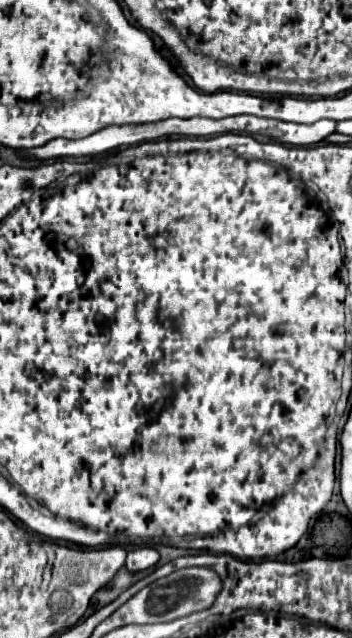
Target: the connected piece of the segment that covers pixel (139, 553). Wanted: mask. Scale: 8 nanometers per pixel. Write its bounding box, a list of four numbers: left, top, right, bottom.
[127,547,159,573]

